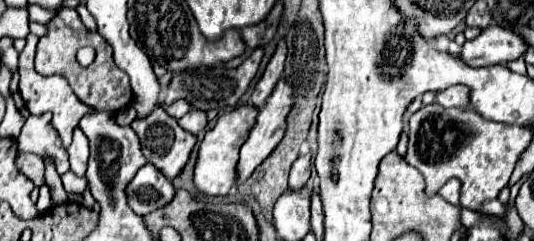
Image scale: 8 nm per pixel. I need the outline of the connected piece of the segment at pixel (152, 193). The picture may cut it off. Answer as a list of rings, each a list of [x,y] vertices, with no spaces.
[[[146,163],[126,185],[126,197],[128,205],[138,215],[146,215],[170,203],[170,197],[174,197],[174,185],[168,181],[168,177],[164,177],[162,171],[158,171],[158,167]]]

